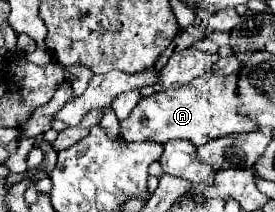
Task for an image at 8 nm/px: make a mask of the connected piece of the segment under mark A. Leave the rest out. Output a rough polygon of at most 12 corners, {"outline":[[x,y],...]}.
{"outline":[[219,58],[187,86],[141,98],[127,142],[259,130],[239,114],[241,62]]}

